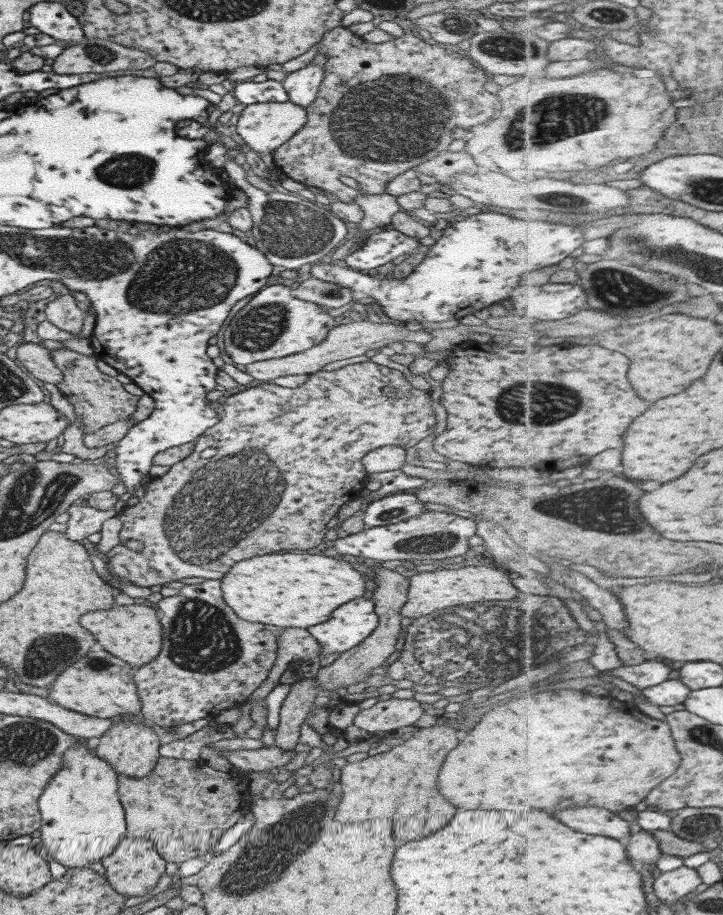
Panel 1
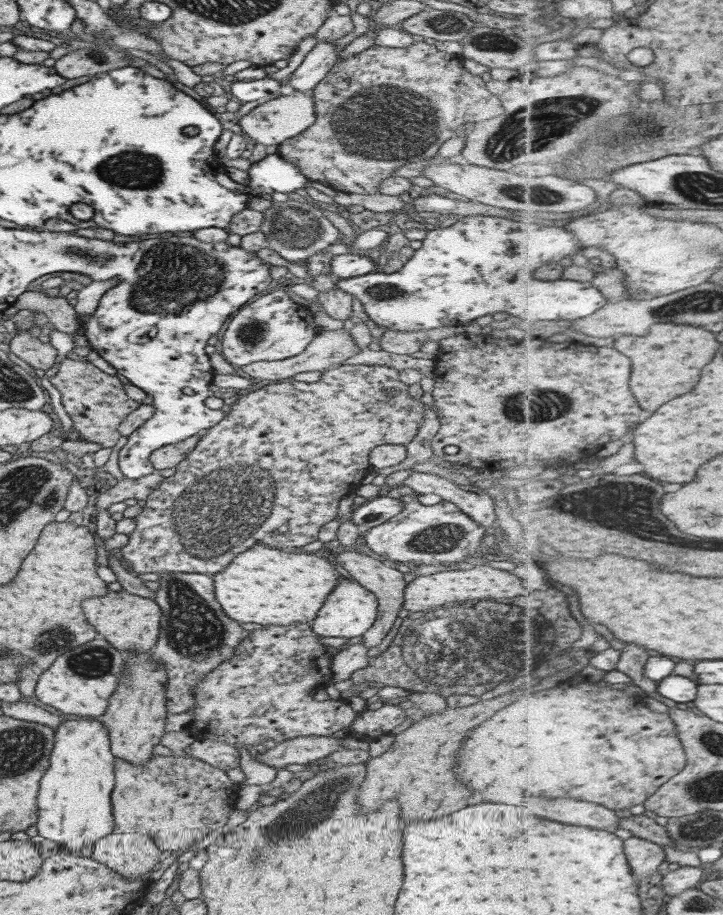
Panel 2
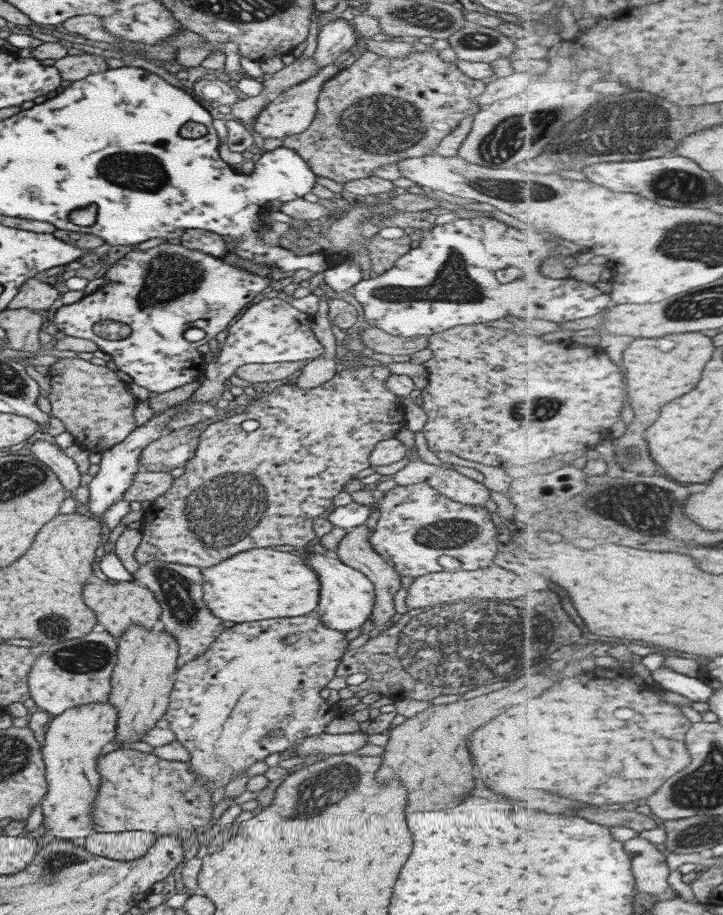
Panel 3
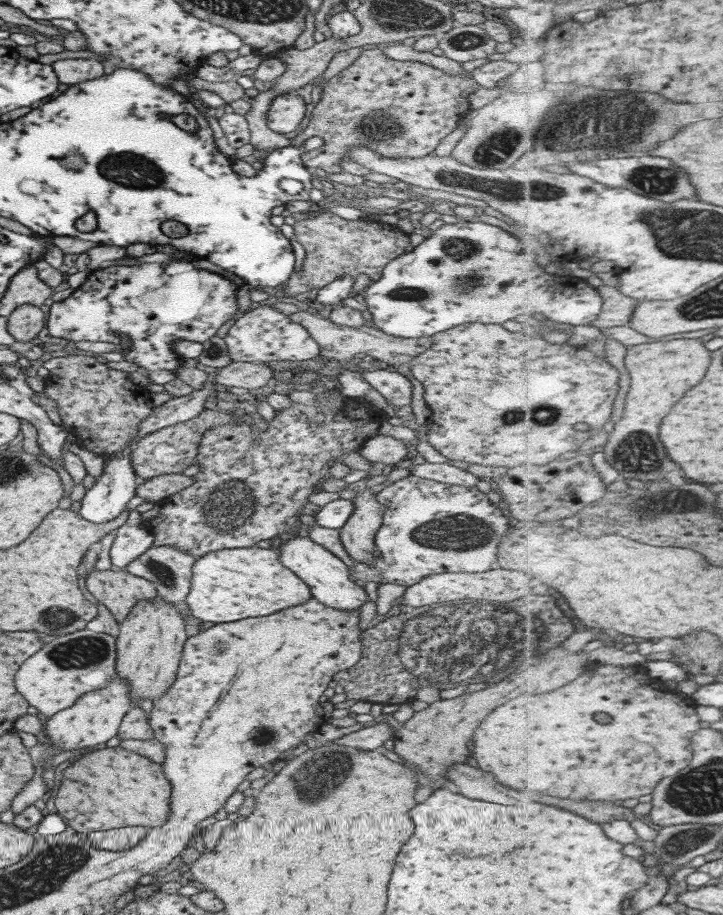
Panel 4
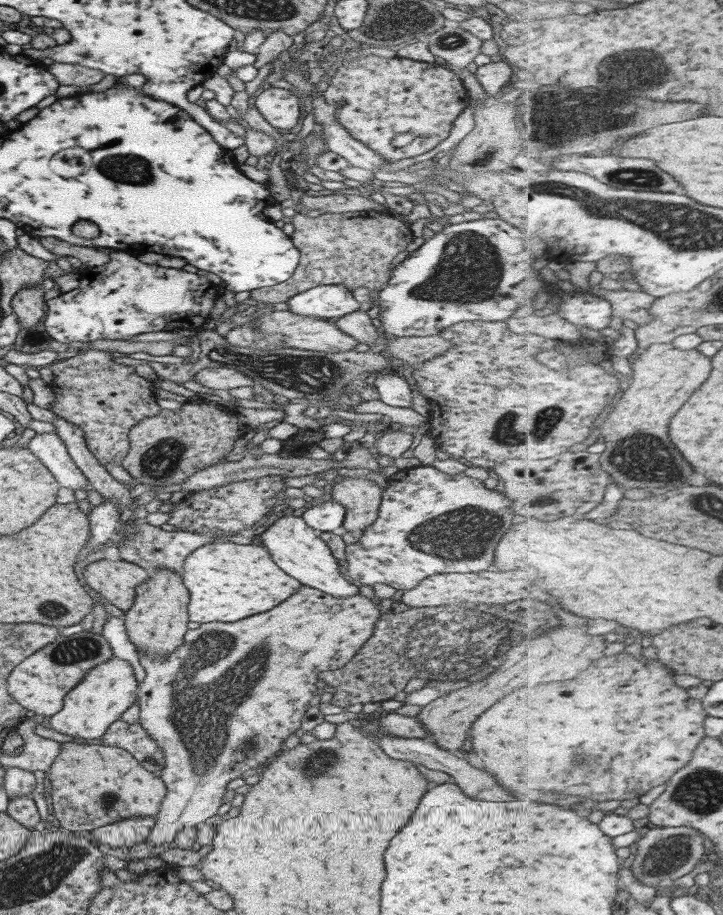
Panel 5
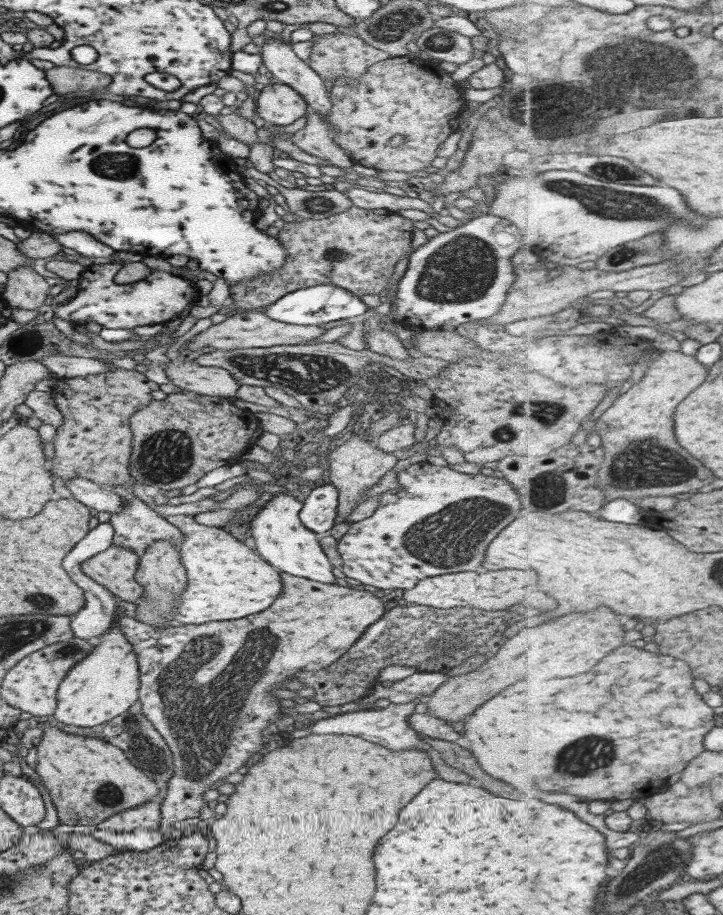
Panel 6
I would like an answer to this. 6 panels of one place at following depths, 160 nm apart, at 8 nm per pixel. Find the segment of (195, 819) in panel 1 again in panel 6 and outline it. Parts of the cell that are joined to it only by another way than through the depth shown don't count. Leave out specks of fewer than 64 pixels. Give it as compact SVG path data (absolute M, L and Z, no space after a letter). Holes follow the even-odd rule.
M55 726L42 728L41 740L36 747L35 773L48 791L60 824L96 825L112 814L149 802L157 794L155 782L131 764L116 746L98 738L89 738L63 732Z

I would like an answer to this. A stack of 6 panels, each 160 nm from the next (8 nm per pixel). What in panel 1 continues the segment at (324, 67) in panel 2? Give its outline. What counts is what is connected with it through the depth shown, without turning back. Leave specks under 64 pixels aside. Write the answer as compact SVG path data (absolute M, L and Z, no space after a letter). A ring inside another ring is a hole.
M309 62L303 68L287 73L280 83L288 94L289 101L309 110L309 105L315 100L323 77L323 67Z

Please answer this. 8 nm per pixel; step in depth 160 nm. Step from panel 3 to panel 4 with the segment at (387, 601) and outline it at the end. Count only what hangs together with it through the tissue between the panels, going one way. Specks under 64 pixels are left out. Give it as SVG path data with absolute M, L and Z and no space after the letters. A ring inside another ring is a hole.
M362 485L357 486L357 493L350 499L353 512L338 530L338 535L345 552L353 562L370 565L375 558L371 555L374 534L382 521L384 506L377 502L375 493Z

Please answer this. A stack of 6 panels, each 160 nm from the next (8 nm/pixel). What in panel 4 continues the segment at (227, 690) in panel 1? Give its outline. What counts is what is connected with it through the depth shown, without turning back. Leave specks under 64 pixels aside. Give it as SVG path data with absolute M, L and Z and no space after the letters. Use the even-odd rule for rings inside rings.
M159 545L147 549L142 555L131 560L129 564L126 564L123 567L123 570L127 571L129 574L140 576L151 582L155 587L157 596L165 602L175 605L183 620L188 620L199 632L202 631L199 628L202 621L195 620L195 618L188 613L186 605L184 604L184 598L190 589L191 572L189 572L189 570L191 570L193 561L194 558L189 553L179 550L177 547Z

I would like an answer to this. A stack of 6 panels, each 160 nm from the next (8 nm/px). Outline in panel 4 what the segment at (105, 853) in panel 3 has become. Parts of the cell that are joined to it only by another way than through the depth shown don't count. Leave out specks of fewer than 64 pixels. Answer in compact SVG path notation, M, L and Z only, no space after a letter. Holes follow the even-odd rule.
M124 826L106 831L91 831L85 836L96 849L126 851L133 848L148 830L144 826Z

